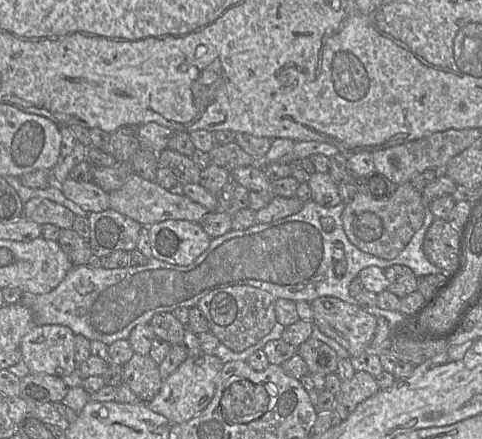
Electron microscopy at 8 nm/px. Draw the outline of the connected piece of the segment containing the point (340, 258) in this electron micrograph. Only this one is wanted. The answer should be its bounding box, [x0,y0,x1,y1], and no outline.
[19,198,441,346]

